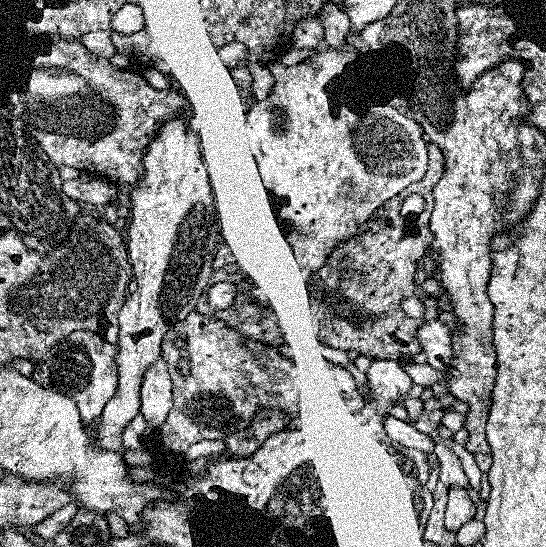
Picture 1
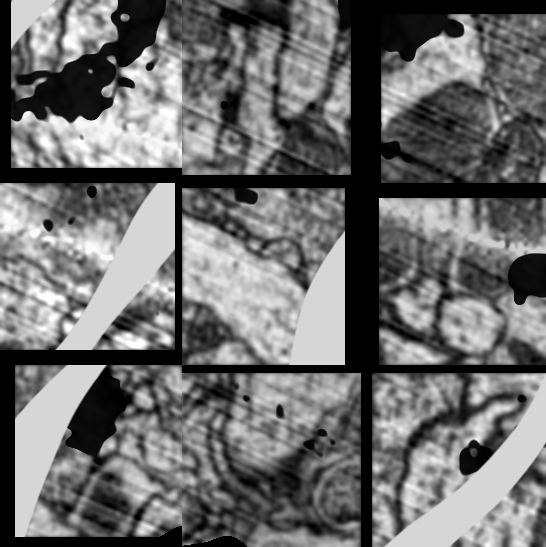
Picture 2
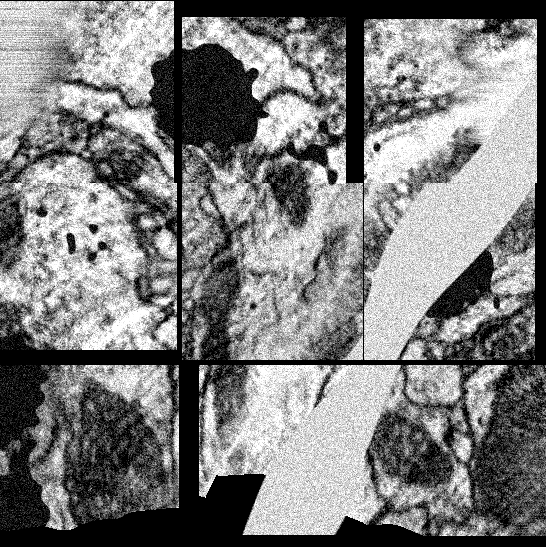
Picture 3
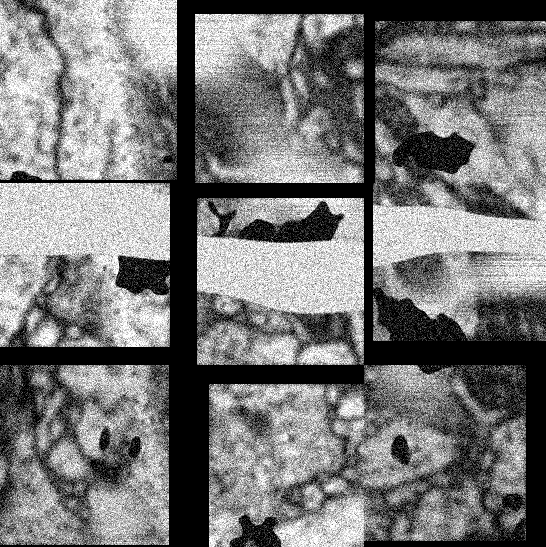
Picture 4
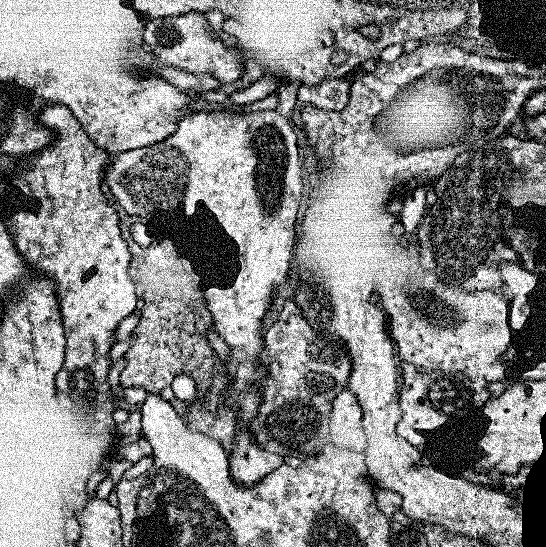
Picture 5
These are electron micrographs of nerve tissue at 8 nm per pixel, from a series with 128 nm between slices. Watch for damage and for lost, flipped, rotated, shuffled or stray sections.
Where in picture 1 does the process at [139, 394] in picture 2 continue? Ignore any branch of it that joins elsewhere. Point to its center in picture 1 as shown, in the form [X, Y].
[399, 431]

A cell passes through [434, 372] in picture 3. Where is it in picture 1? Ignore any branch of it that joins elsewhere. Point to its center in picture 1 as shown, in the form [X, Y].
[156, 386]

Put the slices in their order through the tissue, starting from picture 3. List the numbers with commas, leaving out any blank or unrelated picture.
3, 5, 1, 2, 4

